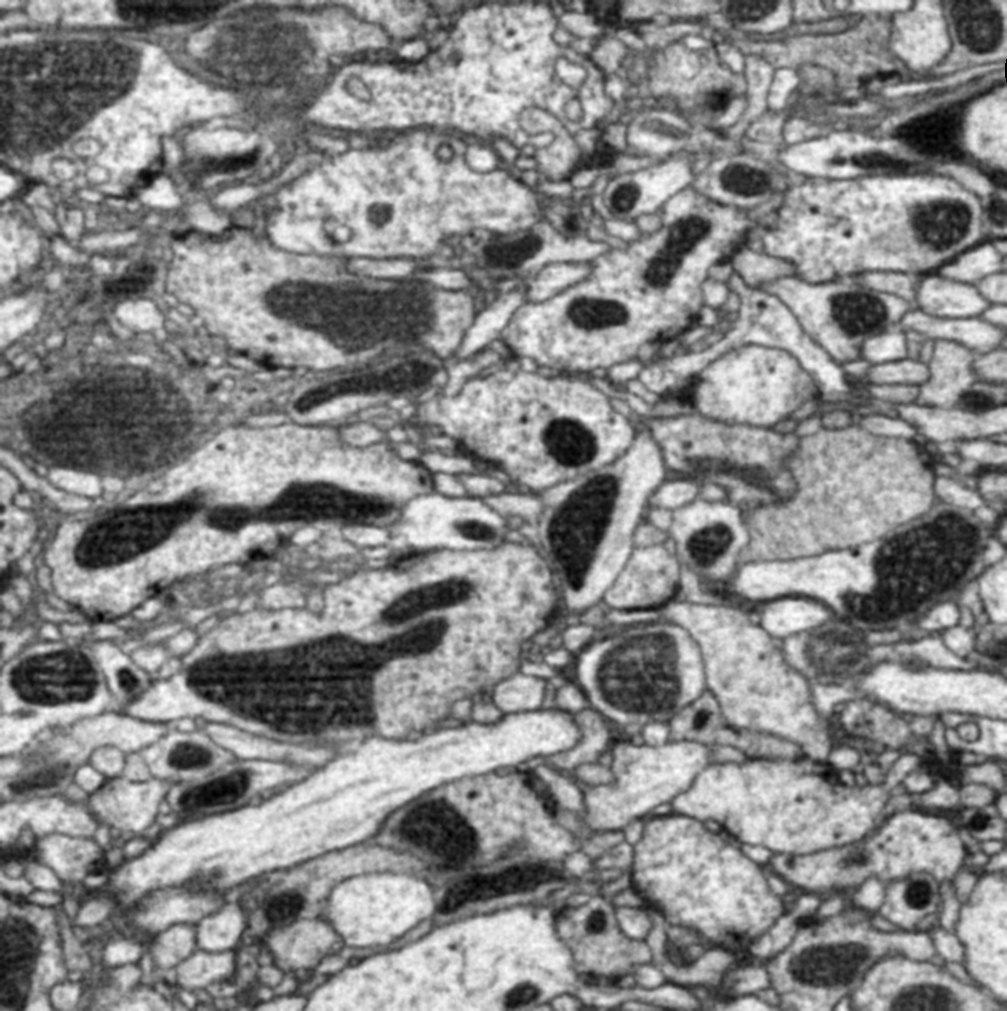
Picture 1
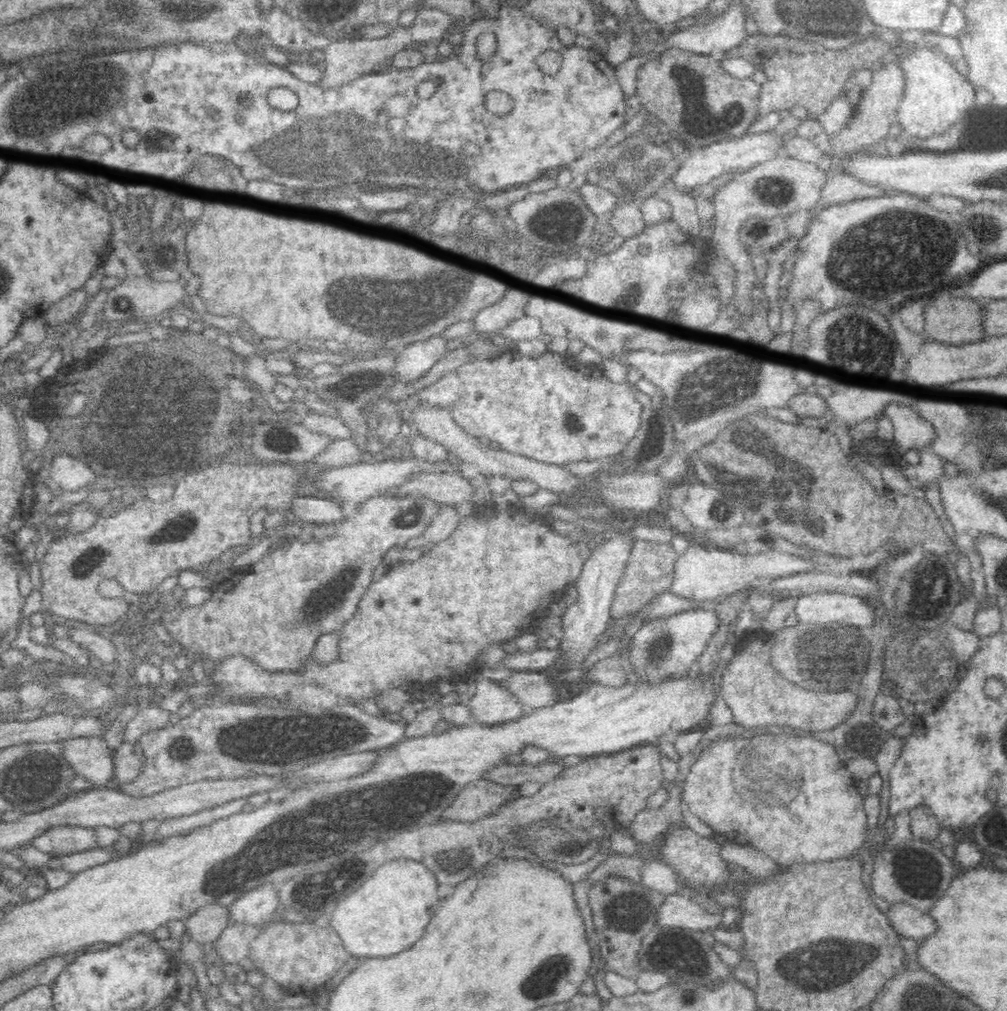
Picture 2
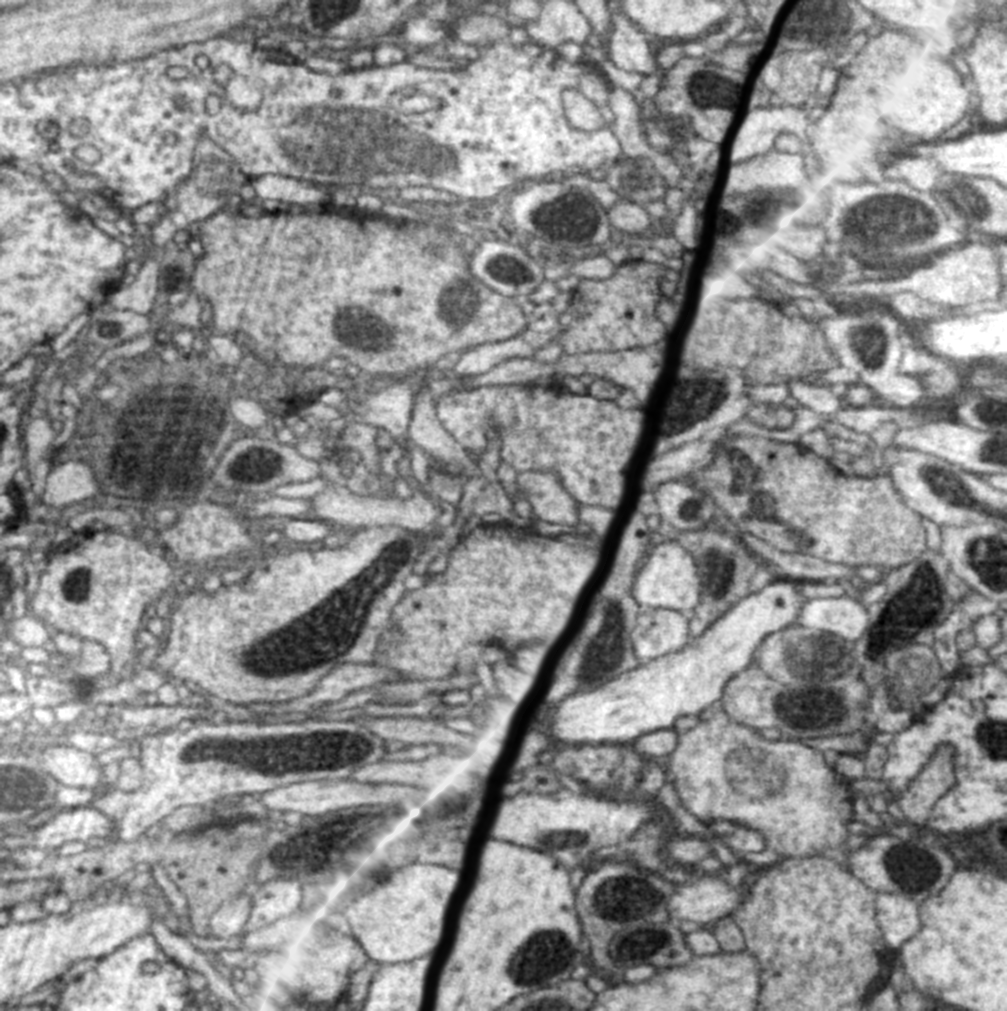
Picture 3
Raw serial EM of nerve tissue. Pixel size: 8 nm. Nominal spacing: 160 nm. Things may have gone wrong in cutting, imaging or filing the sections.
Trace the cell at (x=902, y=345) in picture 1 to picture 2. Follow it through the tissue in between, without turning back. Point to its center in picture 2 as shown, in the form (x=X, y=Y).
(x=935, y=364)

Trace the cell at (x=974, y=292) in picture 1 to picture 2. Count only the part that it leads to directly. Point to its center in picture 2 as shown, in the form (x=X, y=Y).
(x=1006, y=316)

